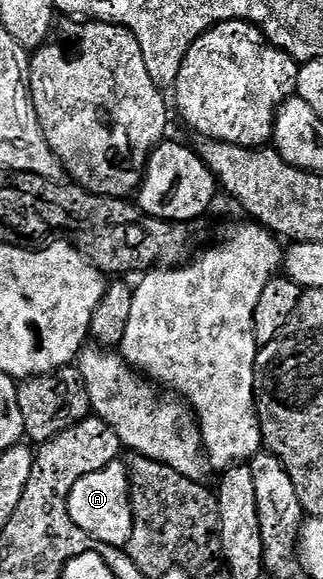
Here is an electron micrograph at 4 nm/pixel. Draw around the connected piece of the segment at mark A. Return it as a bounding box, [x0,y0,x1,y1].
[69,461,133,549]

